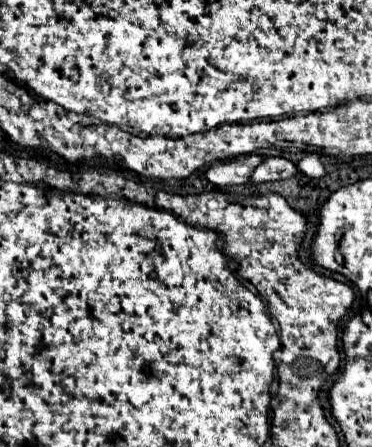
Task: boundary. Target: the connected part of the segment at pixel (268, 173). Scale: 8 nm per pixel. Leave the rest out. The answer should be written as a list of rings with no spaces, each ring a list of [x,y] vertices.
[[[267,157],[253,173],[251,173],[251,183],[259,185],[259,183],[267,183],[267,181],[281,181],[281,179],[289,179],[291,175],[297,173],[297,167],[283,159],[283,157]]]

